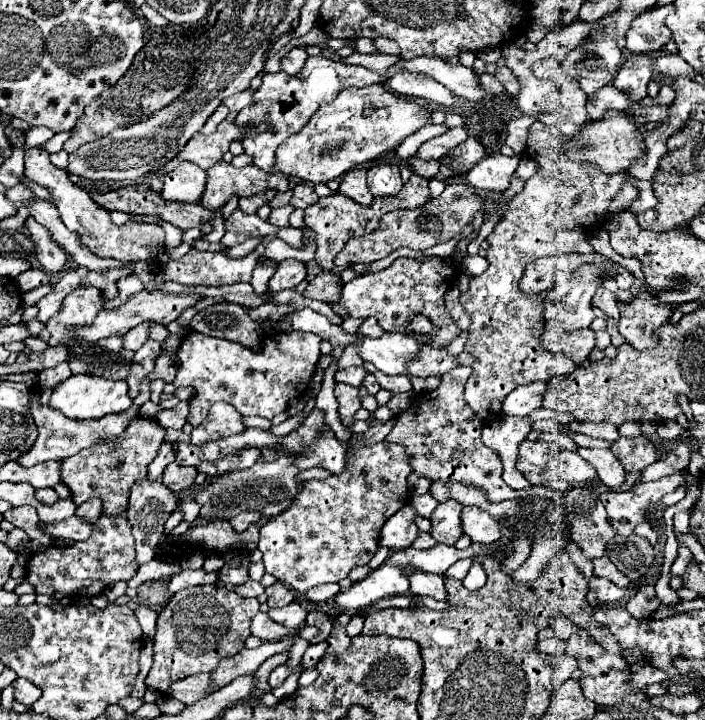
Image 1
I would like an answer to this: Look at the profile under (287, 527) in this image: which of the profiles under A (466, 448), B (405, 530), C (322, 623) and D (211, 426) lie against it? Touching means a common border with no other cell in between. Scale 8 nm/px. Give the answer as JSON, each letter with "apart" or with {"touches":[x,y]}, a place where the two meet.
{"A":{"touches":[405,450]},"B":{"touches":[385,521]},"C":"apart","D":"apart"}

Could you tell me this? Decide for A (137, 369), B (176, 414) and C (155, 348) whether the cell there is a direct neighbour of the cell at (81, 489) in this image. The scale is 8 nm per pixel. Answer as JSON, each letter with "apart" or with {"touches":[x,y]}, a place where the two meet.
{"A":"apart","B":{"touches":[160,424]},"C":"apart"}

